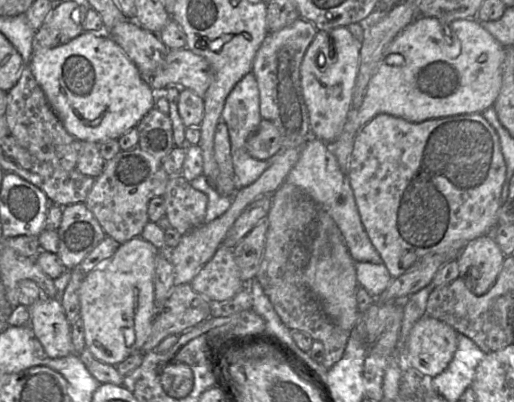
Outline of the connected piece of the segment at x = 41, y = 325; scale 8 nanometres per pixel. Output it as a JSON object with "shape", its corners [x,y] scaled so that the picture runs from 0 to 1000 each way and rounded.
{"shape":[[[80,739],[56,766],[56,808],[78,848],[89,888],[119,891],[146,878],[138,806],[113,741]]]}

